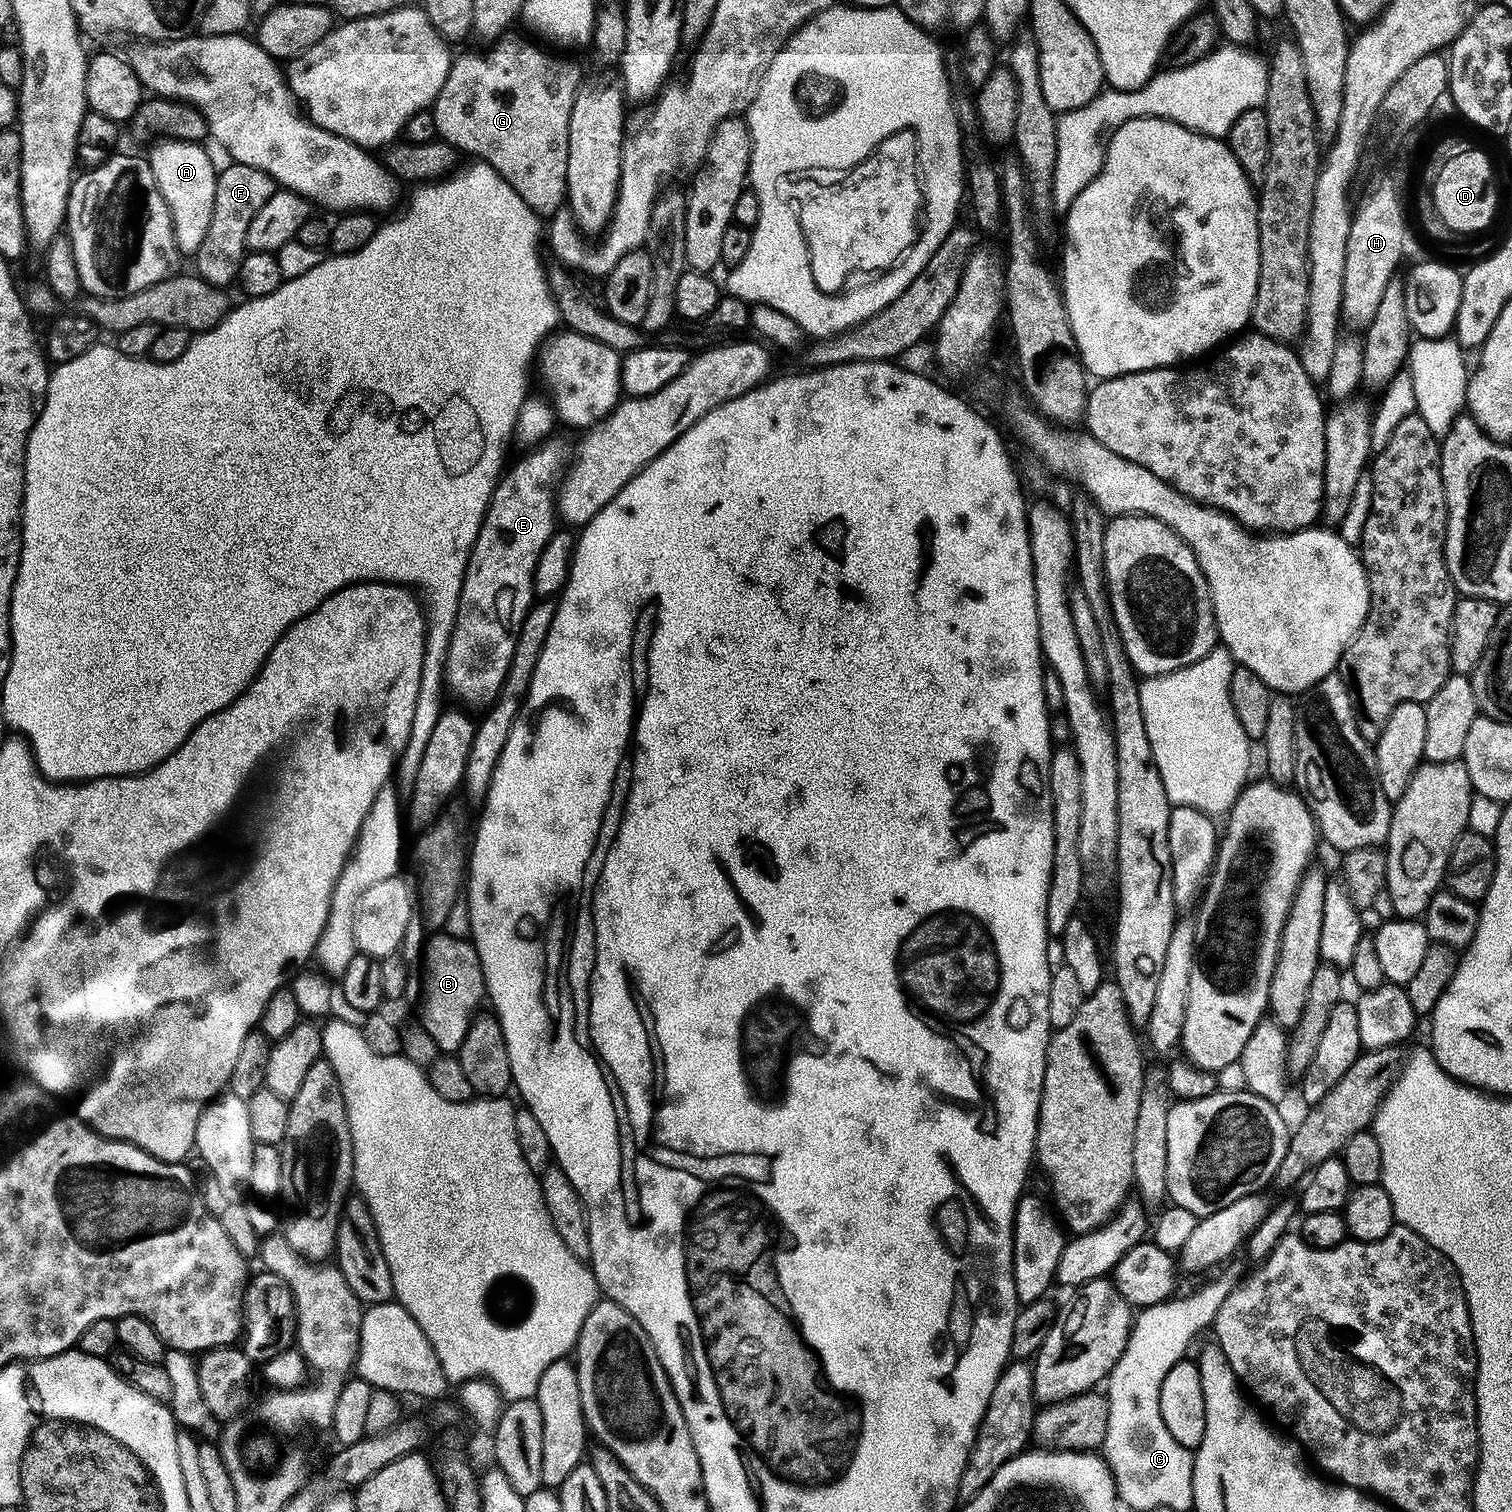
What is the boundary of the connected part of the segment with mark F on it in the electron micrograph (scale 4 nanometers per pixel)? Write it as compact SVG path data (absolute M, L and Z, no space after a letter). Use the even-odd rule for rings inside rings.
M235 162L229 165L229 168L219 169L210 226L206 230L206 238L202 238L202 246L198 246L194 253L195 271L208 283L217 286L228 286L231 280L233 283L239 277L240 264L246 255L245 244L251 219L278 188L276 181L262 170Z

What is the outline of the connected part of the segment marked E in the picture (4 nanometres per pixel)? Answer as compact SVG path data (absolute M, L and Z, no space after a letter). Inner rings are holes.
M549 438L533 447L529 456L522 457L501 475L468 559L456 625L448 638L444 678L447 691L468 700L469 709L484 710L496 700L510 670L522 622L534 603L532 572L546 542L557 531L554 489L570 460L570 448L556 439Z

